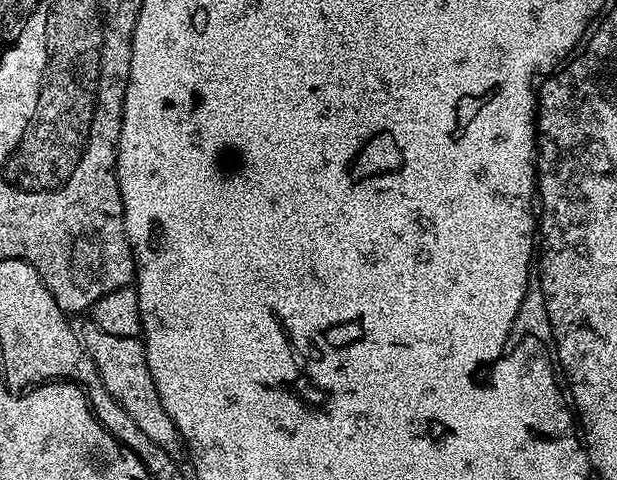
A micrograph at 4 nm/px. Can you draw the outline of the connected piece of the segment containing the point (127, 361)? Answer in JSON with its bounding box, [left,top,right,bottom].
[78,320,186,459]

